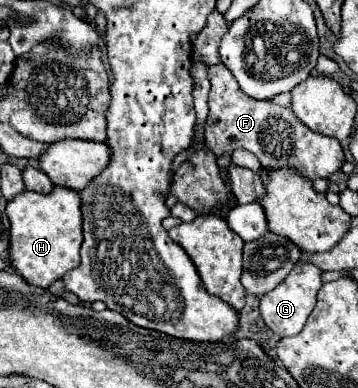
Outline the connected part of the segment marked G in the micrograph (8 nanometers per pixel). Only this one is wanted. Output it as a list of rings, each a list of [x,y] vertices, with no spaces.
[[[299,261],[295,265],[295,269],[285,277],[283,283],[279,283],[273,291],[269,291],[267,295],[261,297],[261,301],[259,301],[261,319],[265,321],[265,325],[271,331],[275,331],[281,337],[301,333],[307,317],[311,315],[311,311],[315,307],[315,297],[317,297],[317,291],[321,289],[321,285],[323,285],[323,271],[317,269],[317,265],[313,265],[313,263]]]

